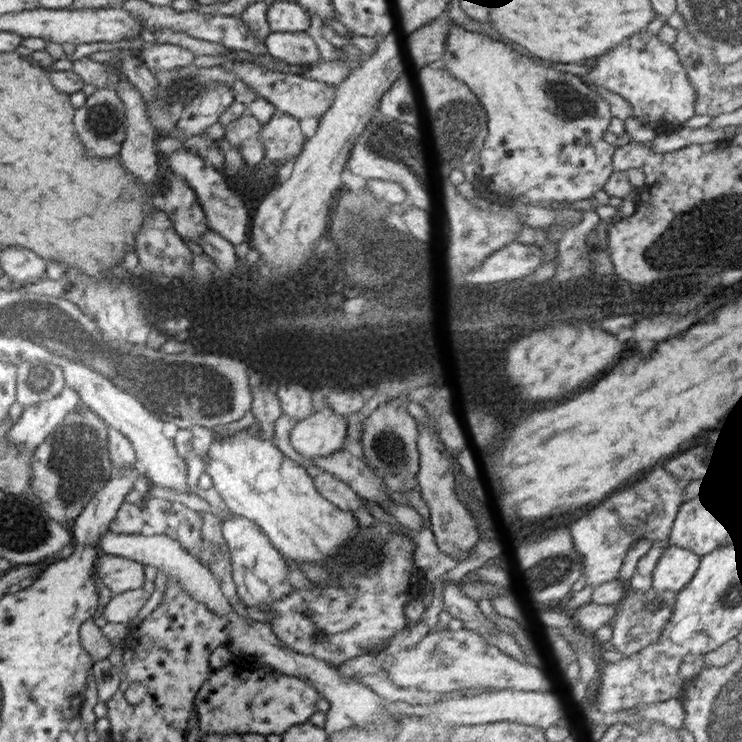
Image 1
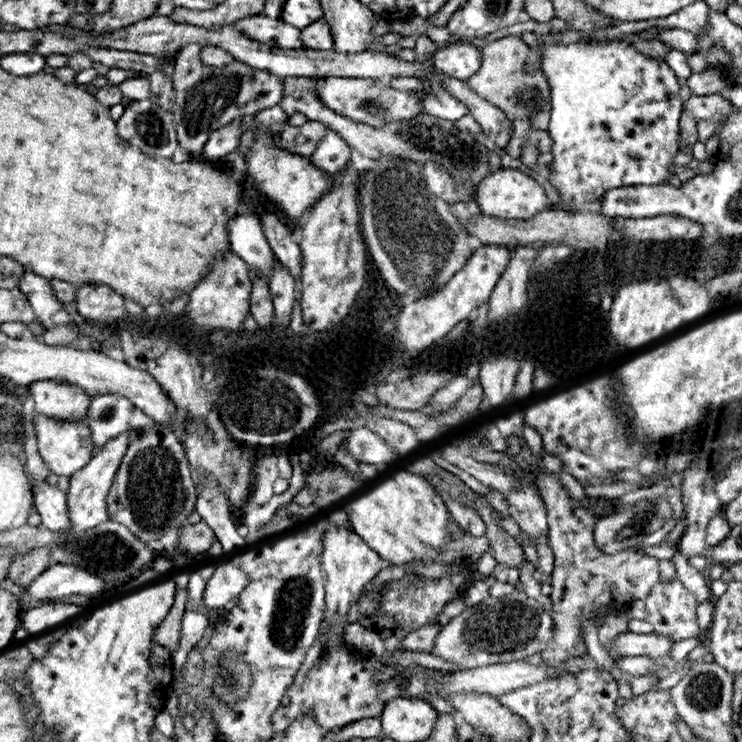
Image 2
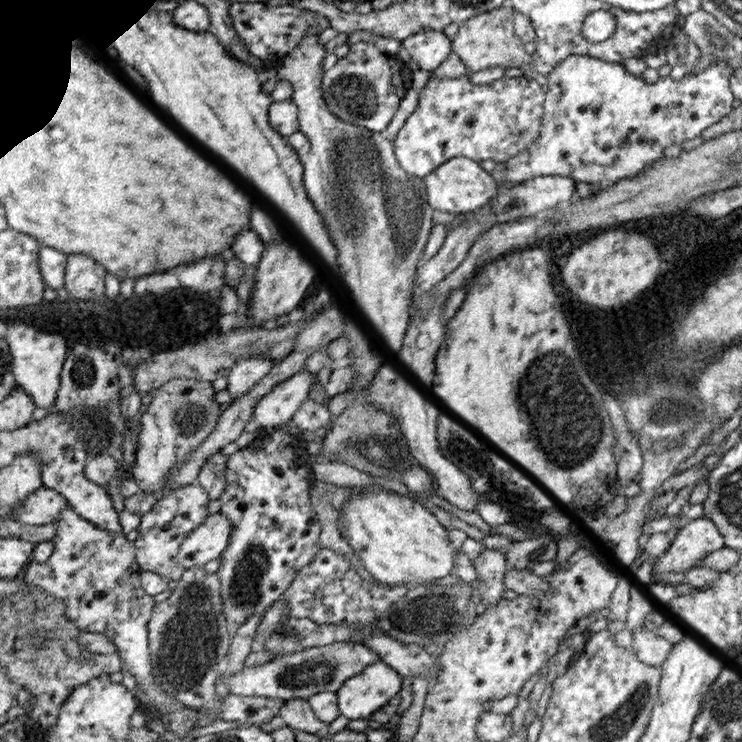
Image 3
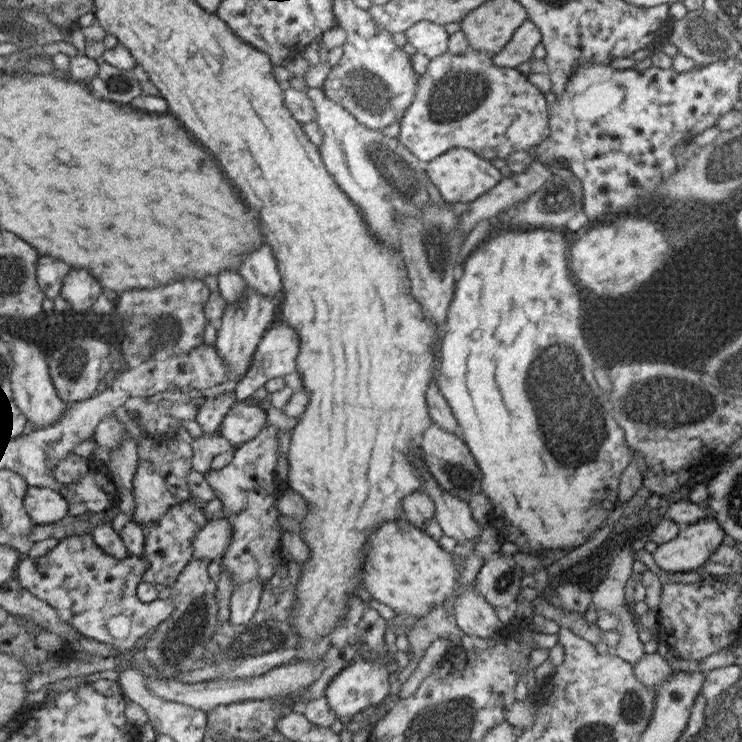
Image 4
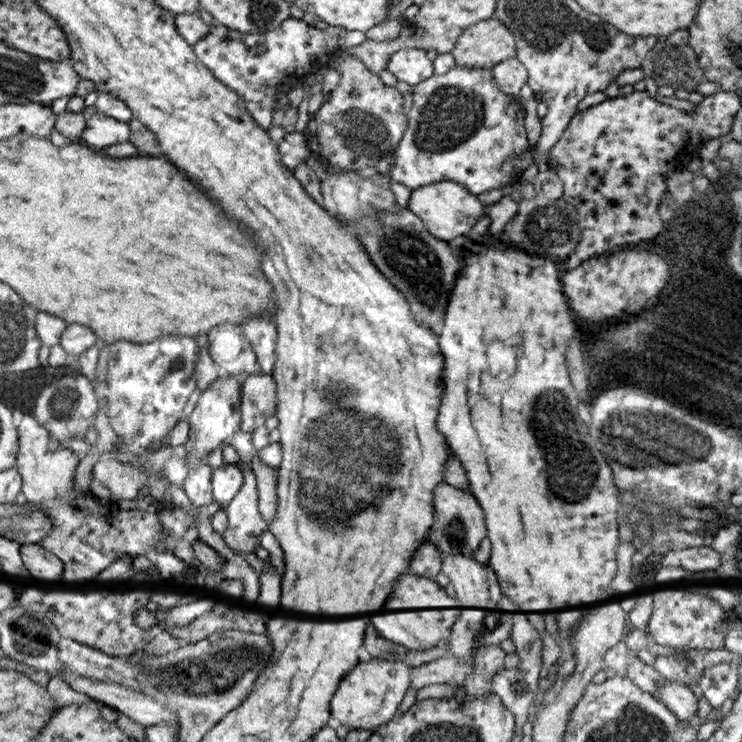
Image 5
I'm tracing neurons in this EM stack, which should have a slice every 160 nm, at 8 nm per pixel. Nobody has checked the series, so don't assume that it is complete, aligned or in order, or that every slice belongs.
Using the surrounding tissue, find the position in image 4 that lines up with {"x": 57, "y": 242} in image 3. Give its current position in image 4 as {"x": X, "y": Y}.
{"x": 53, "y": 246}

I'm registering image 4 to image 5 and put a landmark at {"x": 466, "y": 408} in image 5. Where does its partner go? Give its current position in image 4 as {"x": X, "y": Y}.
{"x": 468, "y": 370}

